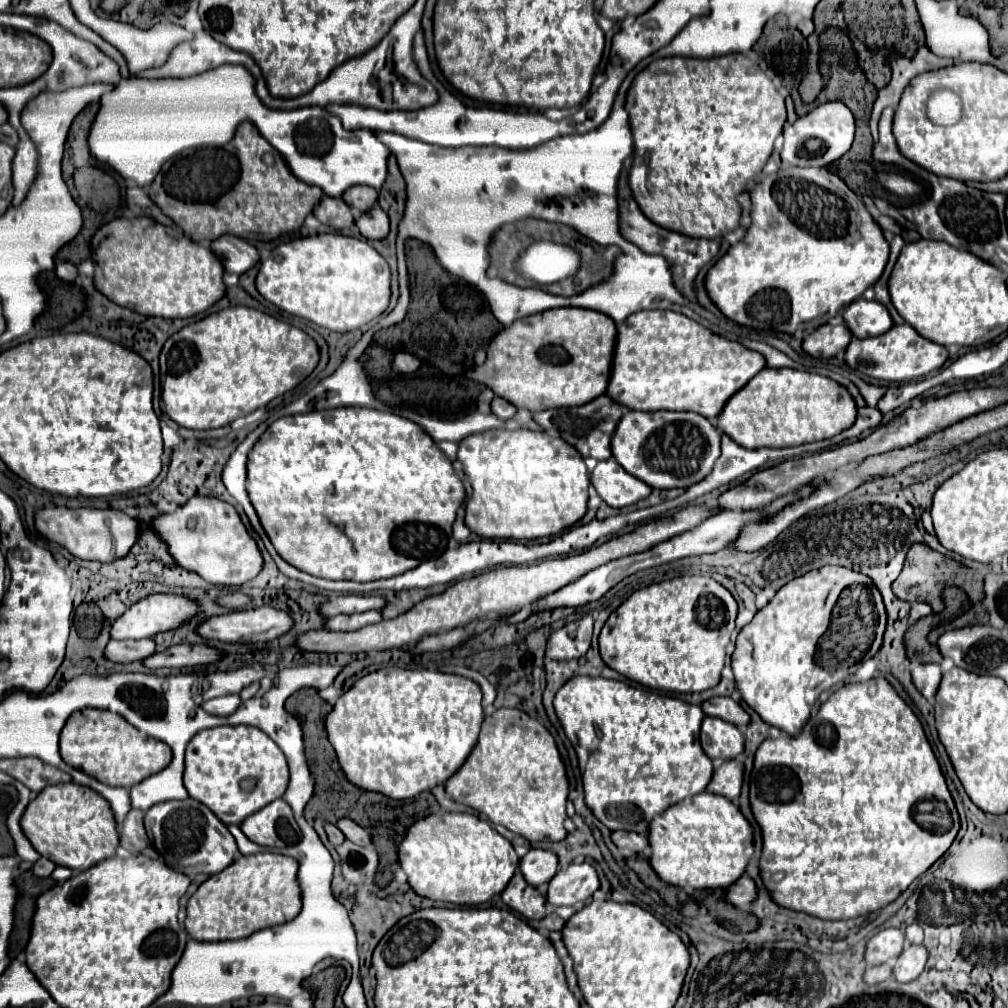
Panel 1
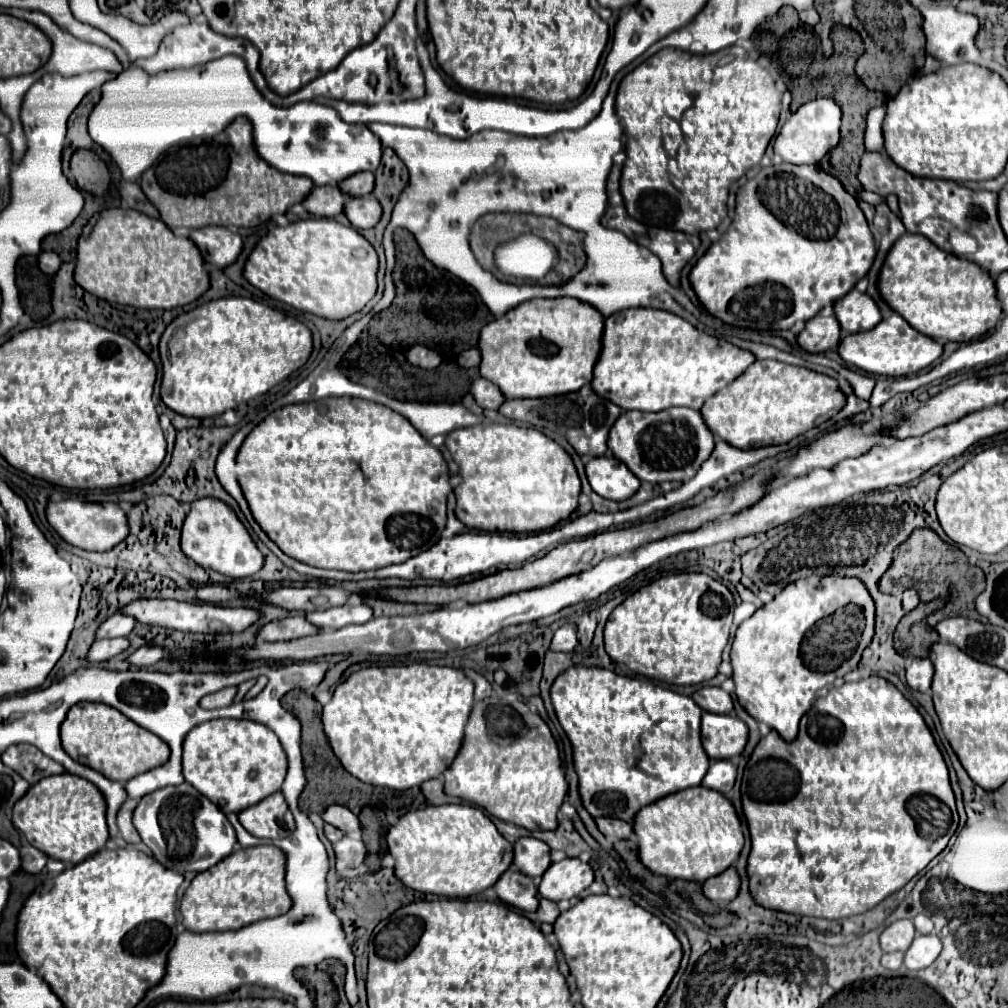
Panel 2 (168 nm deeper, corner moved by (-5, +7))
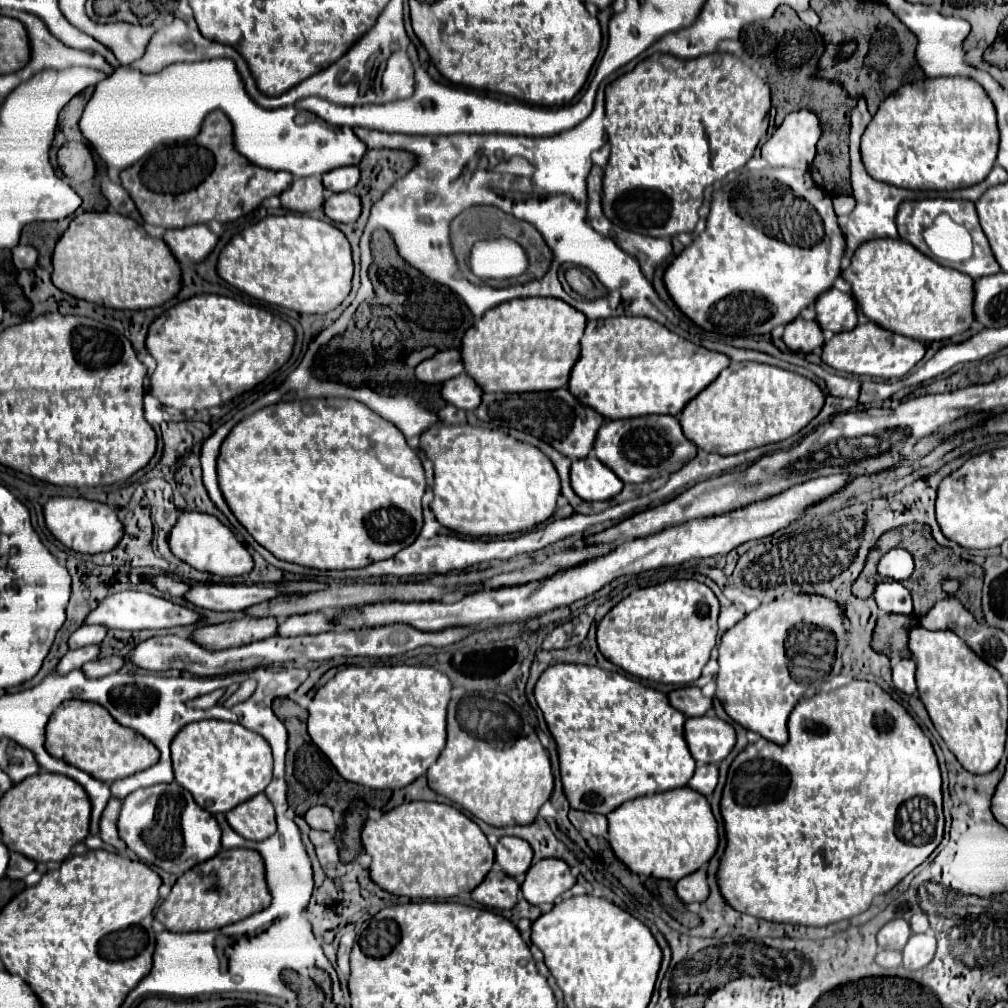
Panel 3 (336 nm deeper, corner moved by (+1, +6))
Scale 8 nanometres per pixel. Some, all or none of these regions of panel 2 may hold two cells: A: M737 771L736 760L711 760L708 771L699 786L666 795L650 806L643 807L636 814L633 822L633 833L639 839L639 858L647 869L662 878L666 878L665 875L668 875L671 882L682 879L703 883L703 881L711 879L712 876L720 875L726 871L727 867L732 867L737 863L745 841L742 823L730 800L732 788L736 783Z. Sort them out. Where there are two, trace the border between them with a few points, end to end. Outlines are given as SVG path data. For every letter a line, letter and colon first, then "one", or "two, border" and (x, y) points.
A: two, border (700, 784), (720, 791), (729, 797)

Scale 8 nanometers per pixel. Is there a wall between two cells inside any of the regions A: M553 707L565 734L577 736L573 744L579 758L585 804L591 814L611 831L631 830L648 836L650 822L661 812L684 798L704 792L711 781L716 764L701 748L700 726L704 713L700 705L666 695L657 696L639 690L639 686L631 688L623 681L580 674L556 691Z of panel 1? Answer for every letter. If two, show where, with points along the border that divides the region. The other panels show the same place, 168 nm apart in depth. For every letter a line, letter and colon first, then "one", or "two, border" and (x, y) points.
A: one

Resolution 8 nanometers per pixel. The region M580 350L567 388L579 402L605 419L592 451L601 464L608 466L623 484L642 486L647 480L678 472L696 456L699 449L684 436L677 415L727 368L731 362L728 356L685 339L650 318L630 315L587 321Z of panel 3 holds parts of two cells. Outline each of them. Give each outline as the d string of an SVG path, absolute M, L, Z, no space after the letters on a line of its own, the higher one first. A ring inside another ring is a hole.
M630 315L587 321L580 350L567 388L605 421L648 415L677 417L731 362L721 352L685 339L659 322Z
M648 415L631 419L608 420L596 433L593 453L601 464L608 466L623 484L642 486L647 480L678 472L699 451L687 440L675 416Z

